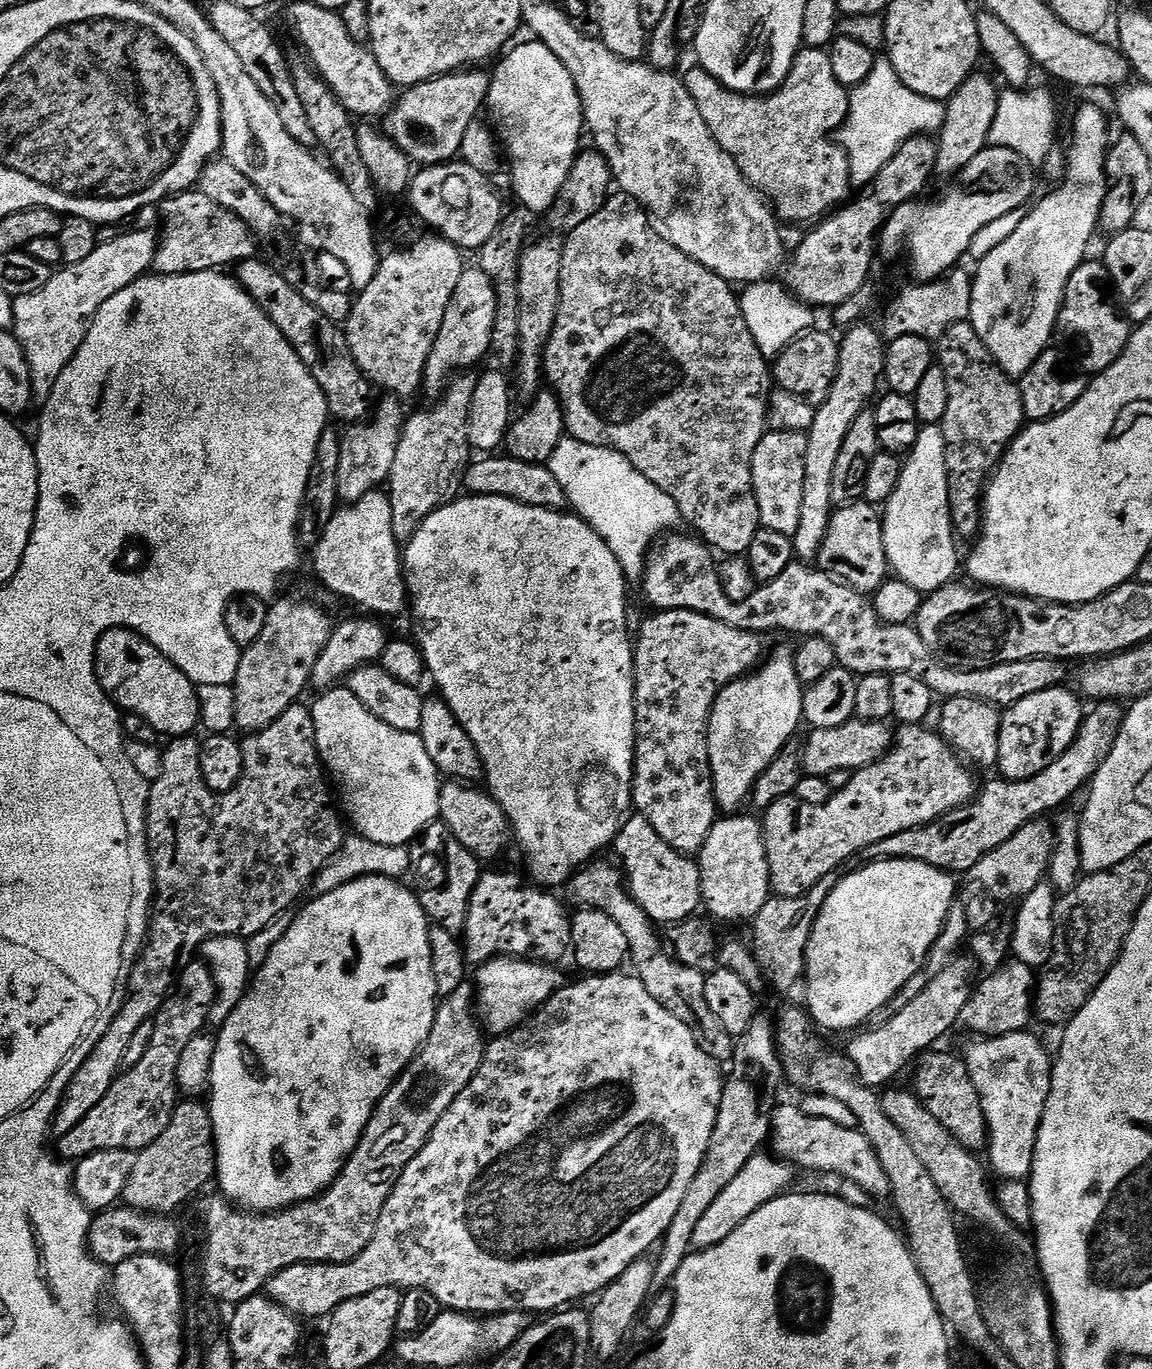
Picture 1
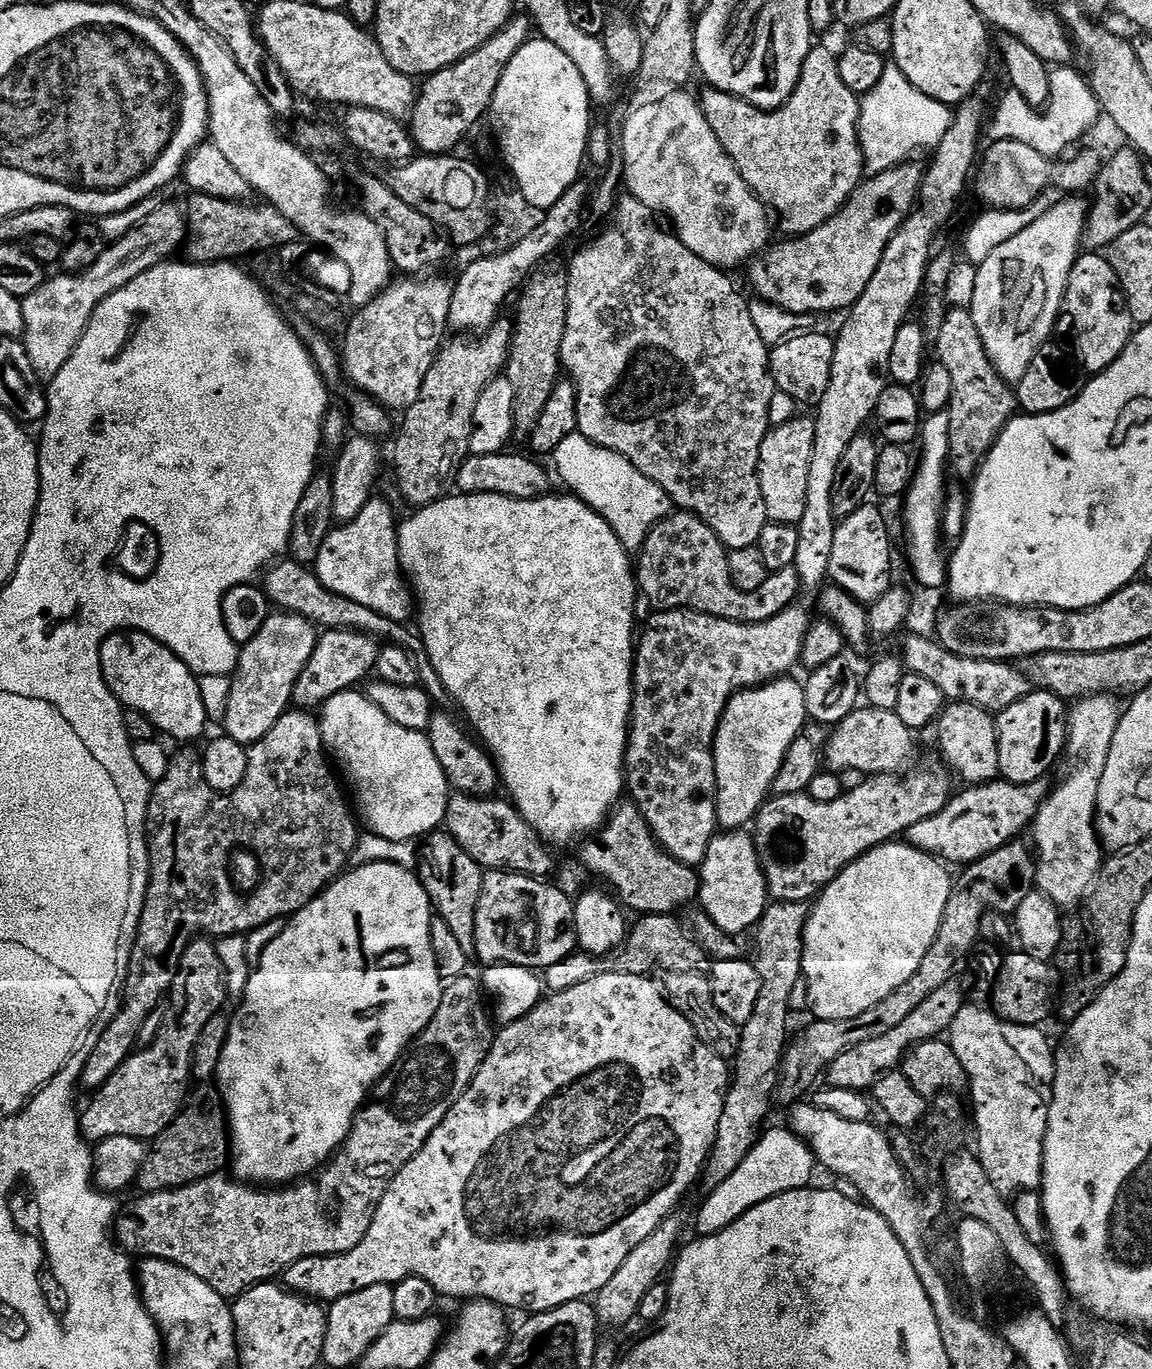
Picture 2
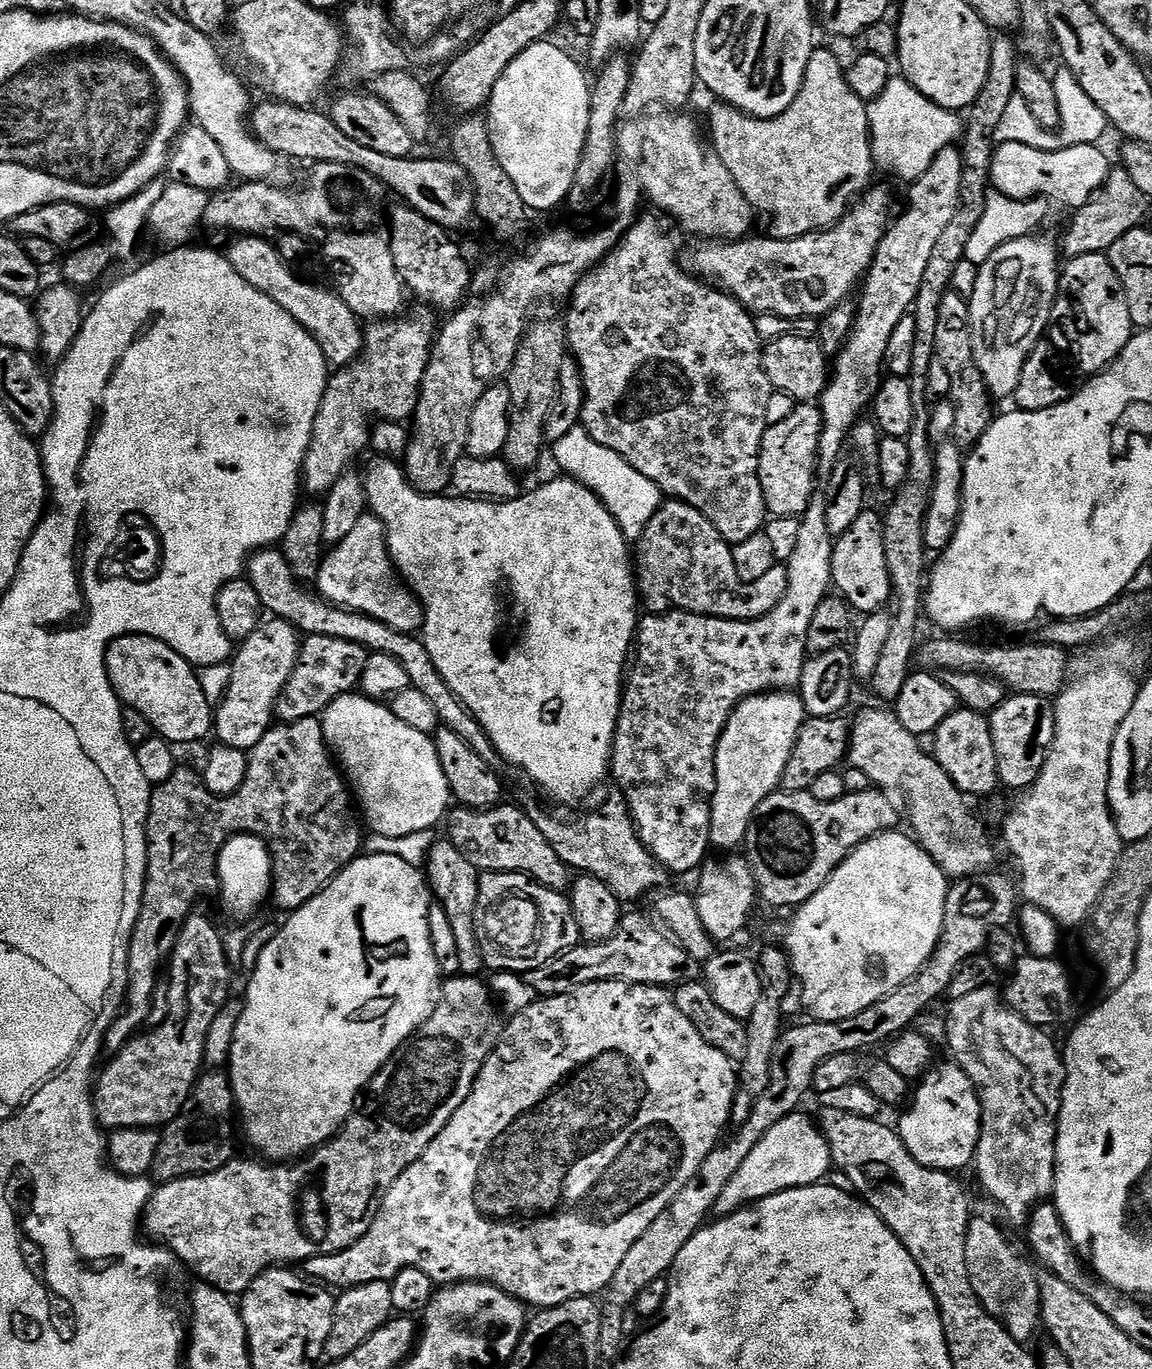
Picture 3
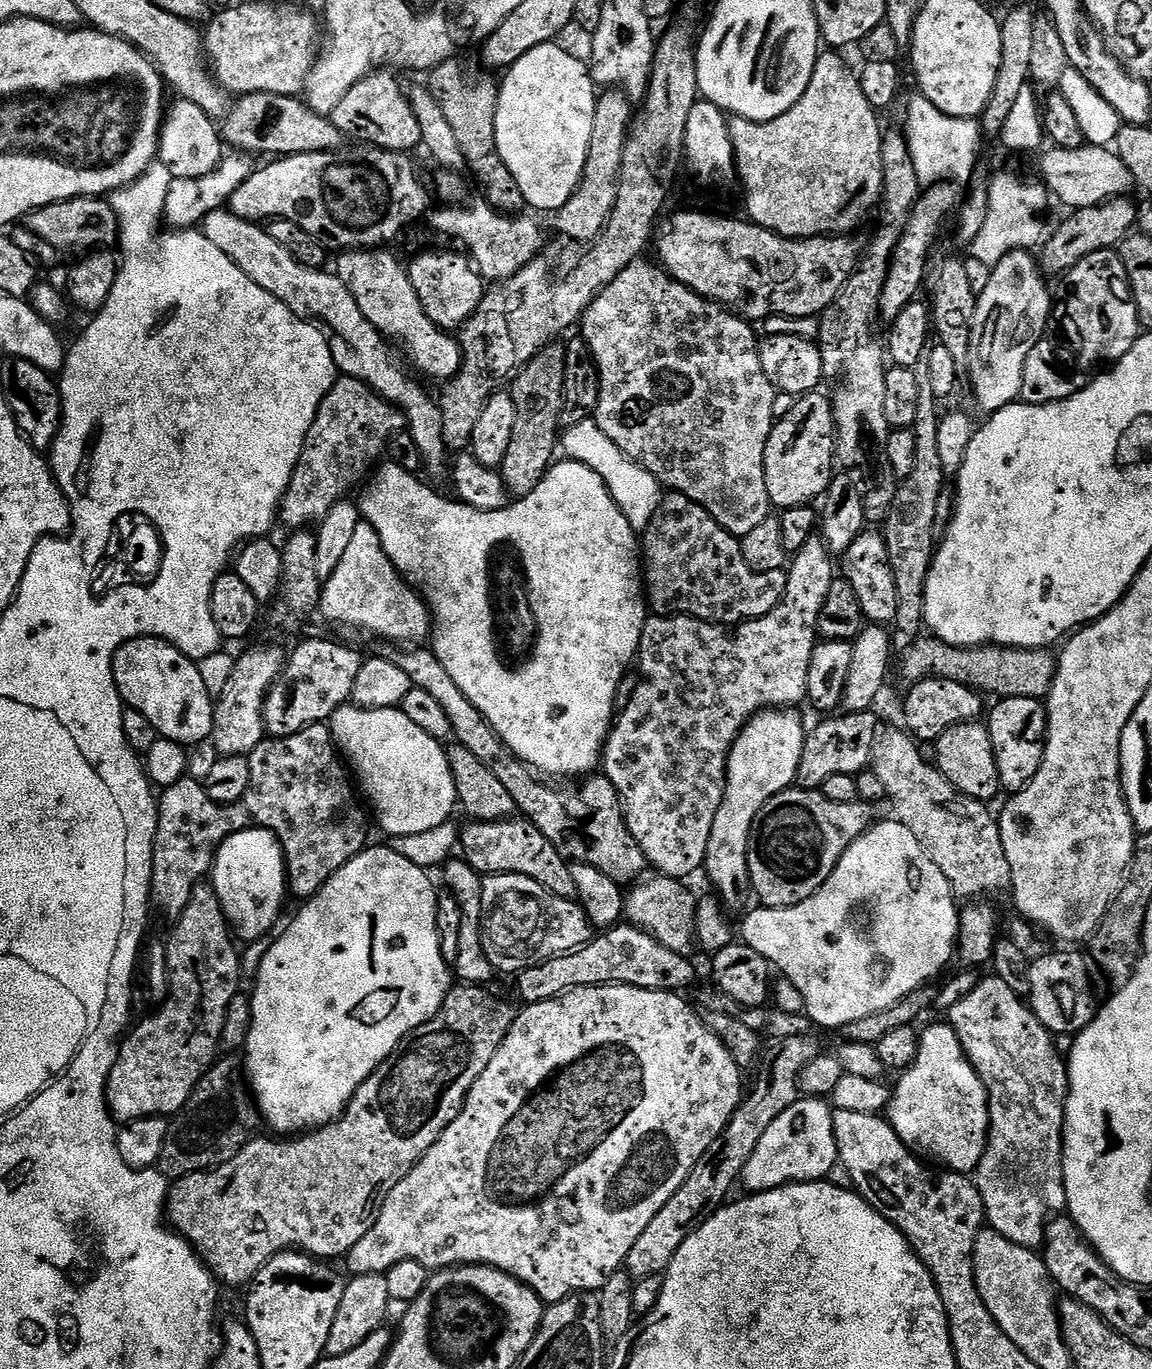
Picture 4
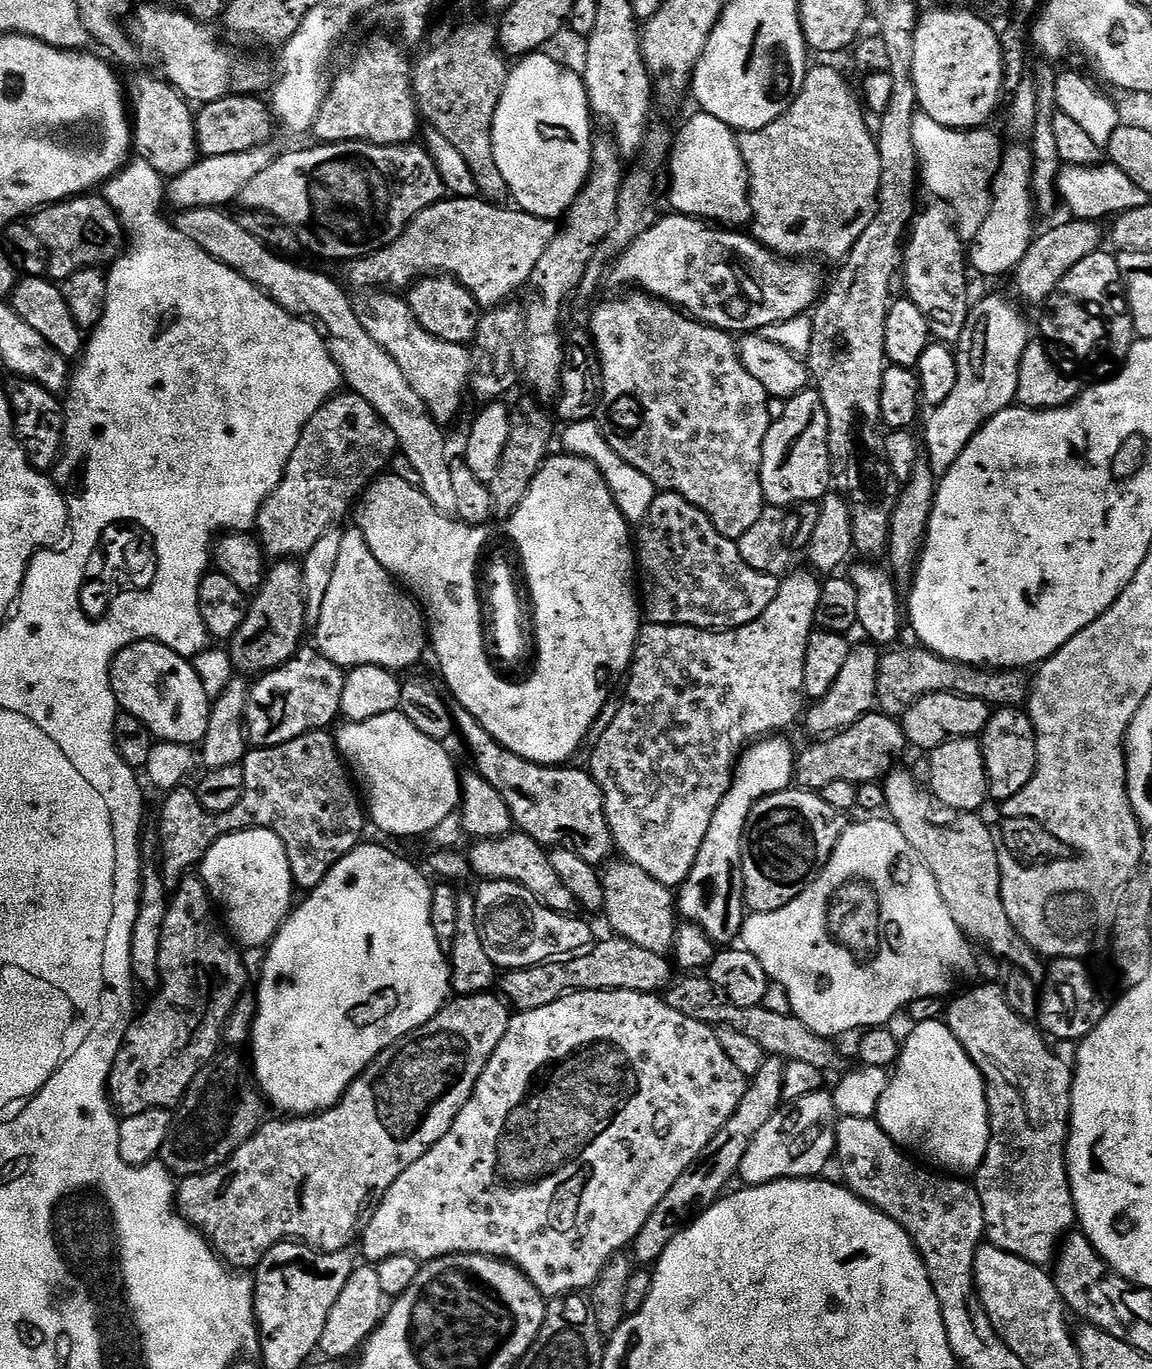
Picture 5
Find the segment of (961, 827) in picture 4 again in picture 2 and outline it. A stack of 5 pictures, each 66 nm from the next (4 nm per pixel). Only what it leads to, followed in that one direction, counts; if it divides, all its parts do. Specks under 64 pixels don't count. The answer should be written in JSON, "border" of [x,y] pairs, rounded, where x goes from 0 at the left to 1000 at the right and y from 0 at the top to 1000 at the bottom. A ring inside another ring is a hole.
{"border":[[[747,516],[723,535],[726,535],[719,543],[719,549],[717,546],[717,558],[723,565],[728,565],[740,561],[753,565],[781,565],[788,558],[793,535],[785,530],[777,520]]]}

